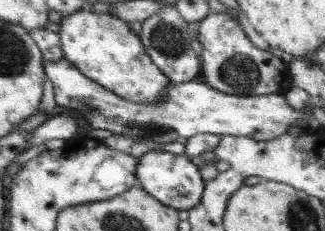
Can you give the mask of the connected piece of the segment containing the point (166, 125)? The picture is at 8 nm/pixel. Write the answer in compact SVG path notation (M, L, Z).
M61 58L57 62L44 61L43 68L46 78L51 82L54 90L54 97L57 103L57 111L74 113L77 117L85 119L85 126L89 130L109 130L114 135L131 138L139 142L147 143L151 149L161 144L171 144L177 138L192 138L199 133L214 135L246 136L259 141L271 140L277 135L287 132L291 125L299 126L297 122L309 121L302 110L291 107L285 95L265 94L263 96L241 96L225 94L215 90L212 86L202 82L189 81L181 83L169 83L167 95L159 99L157 103L138 103L125 100L115 93L103 88L98 82L93 82L84 74L81 74L67 58Z

